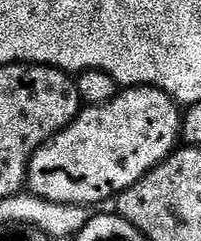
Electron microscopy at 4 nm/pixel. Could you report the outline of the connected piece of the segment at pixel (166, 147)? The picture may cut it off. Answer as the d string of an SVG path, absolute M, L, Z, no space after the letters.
M154 87L119 90L108 105L79 111L59 135L32 157L26 171L29 194L68 205L97 205L136 185L179 146L183 112L171 95Z

